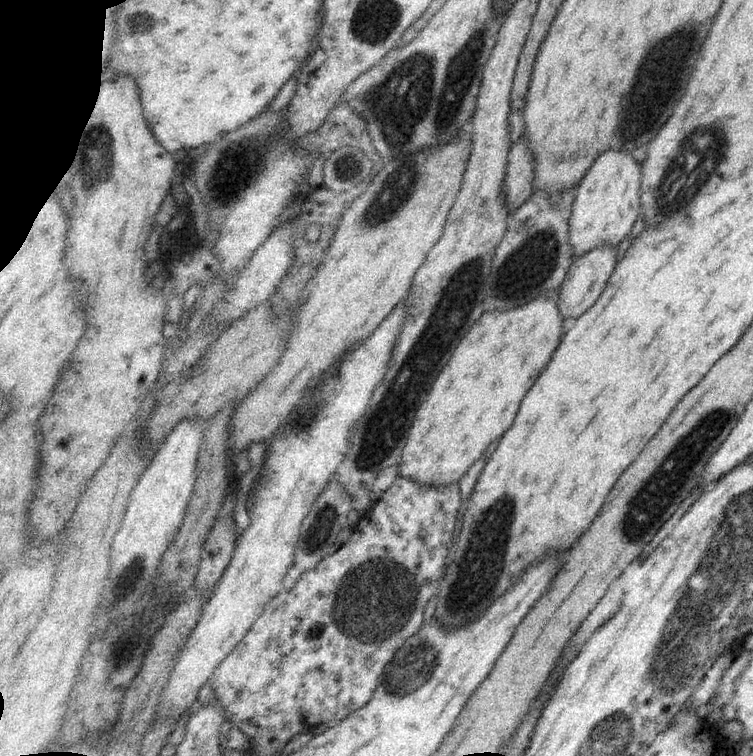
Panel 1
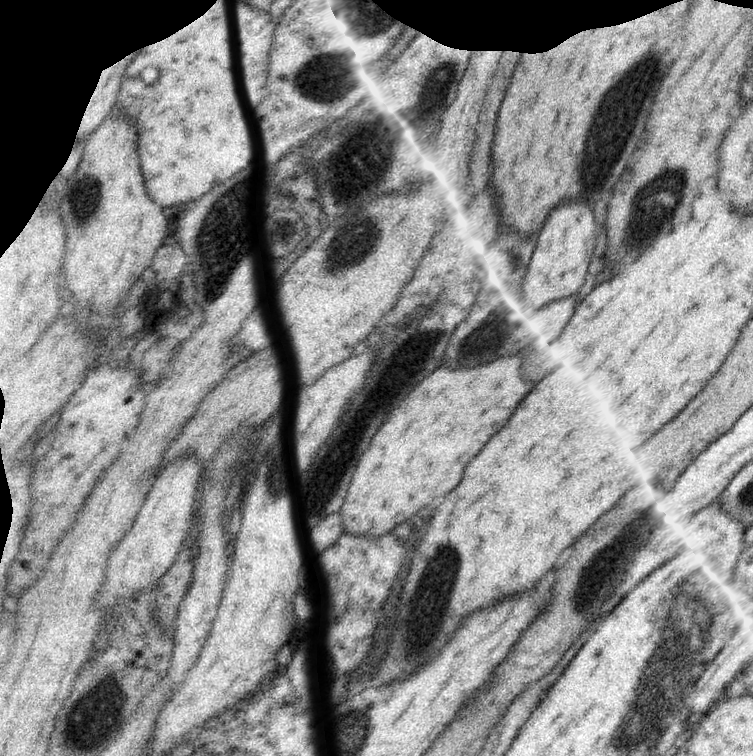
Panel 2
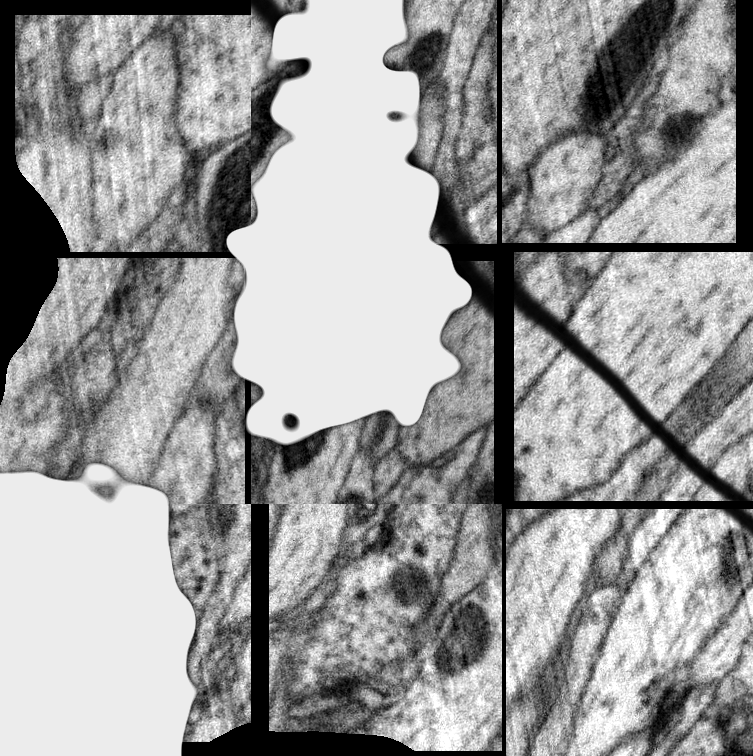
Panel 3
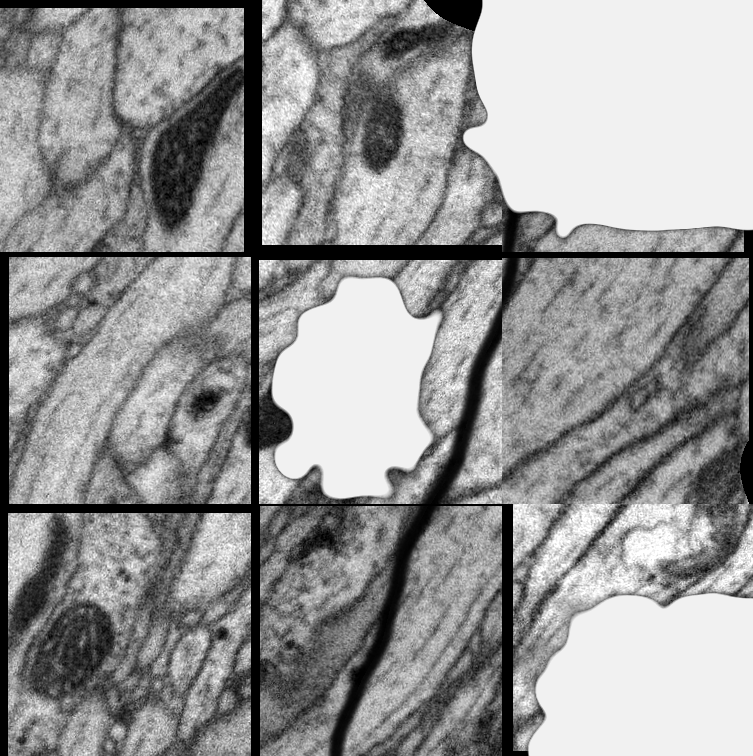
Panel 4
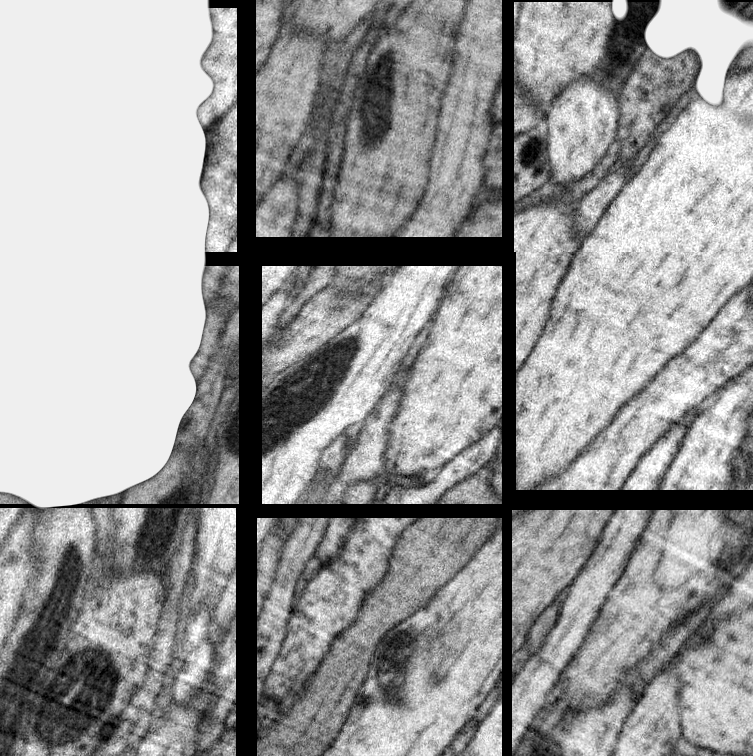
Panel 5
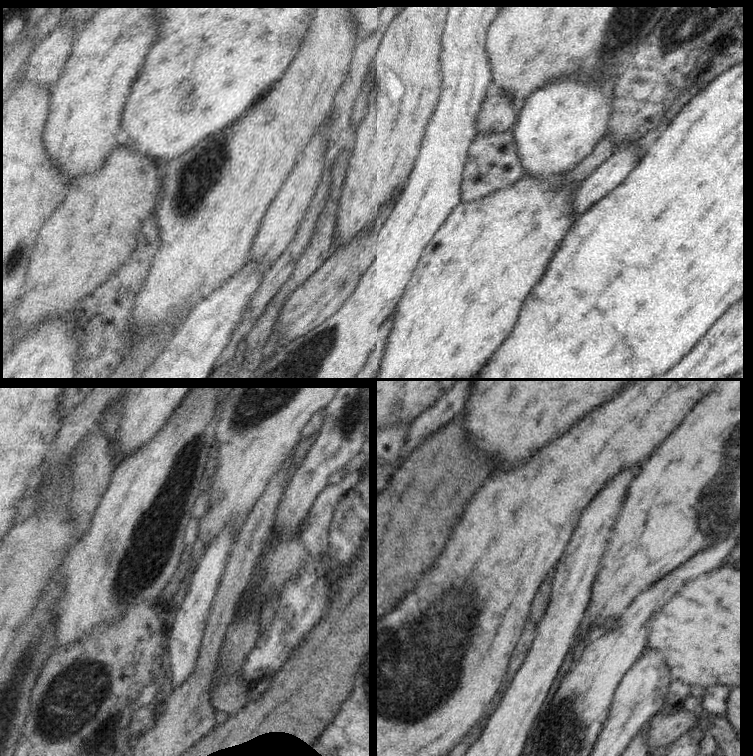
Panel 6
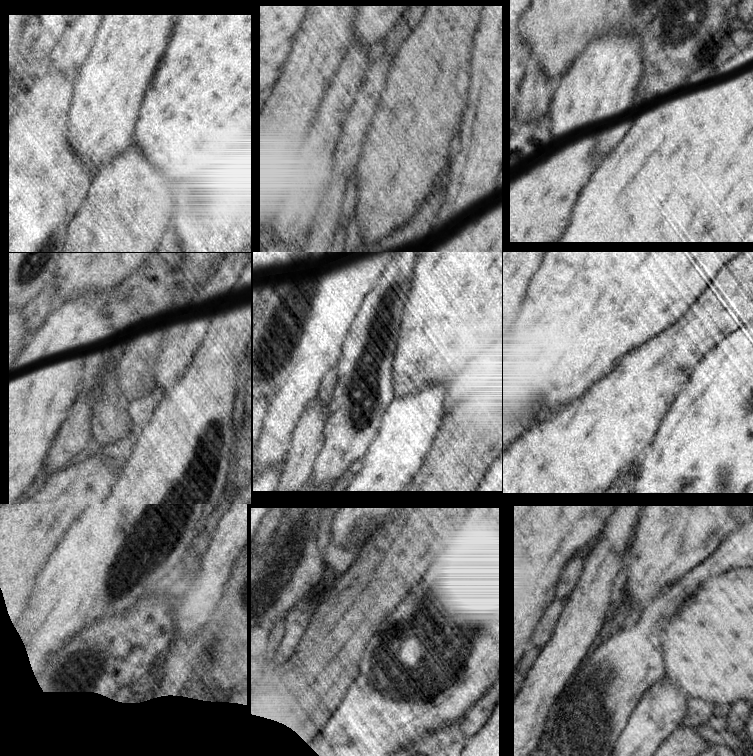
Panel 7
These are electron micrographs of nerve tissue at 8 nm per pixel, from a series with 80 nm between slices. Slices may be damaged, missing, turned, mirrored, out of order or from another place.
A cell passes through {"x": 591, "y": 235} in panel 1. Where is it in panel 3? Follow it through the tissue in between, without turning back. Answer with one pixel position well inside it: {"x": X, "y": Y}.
{"x": 567, "y": 172}

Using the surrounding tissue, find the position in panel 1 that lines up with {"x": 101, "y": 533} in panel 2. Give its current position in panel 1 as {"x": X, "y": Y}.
{"x": 120, "y": 474}

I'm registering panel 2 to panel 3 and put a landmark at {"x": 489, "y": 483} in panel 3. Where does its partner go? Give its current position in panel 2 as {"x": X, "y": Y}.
{"x": 446, "y": 555}

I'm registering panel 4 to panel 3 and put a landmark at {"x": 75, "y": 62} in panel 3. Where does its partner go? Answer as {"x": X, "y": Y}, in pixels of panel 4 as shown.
{"x": 19, "y": 37}

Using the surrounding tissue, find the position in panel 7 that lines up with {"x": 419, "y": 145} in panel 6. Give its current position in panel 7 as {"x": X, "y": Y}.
{"x": 445, "y": 175}

